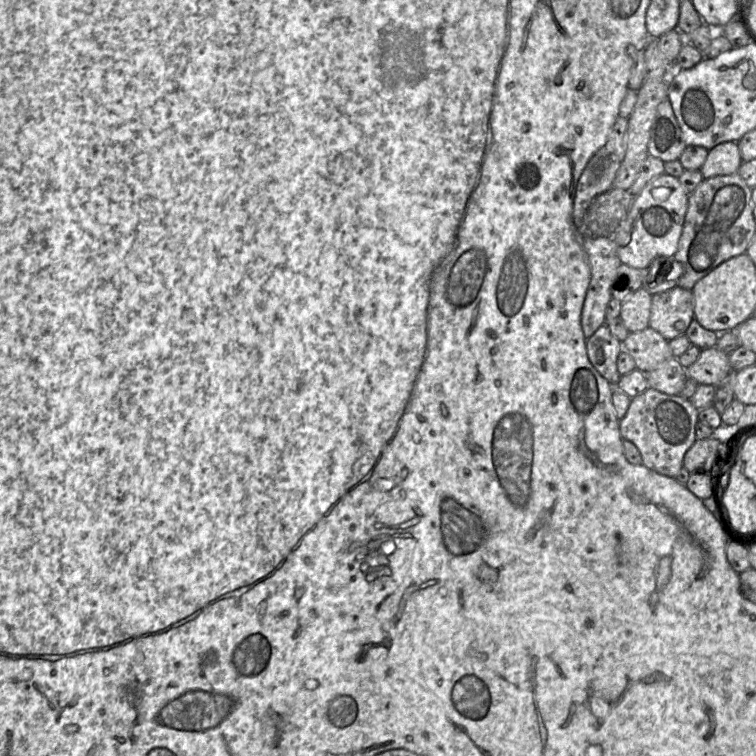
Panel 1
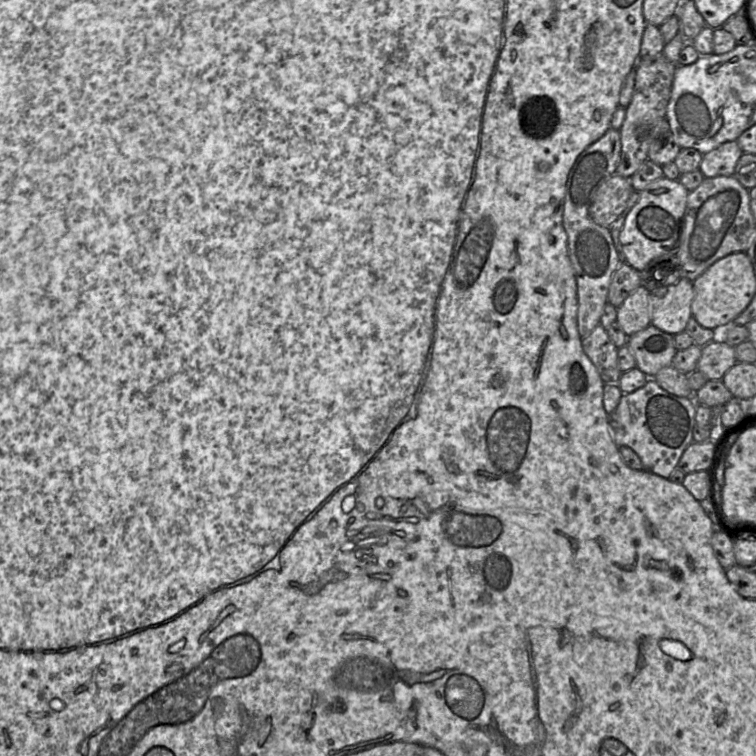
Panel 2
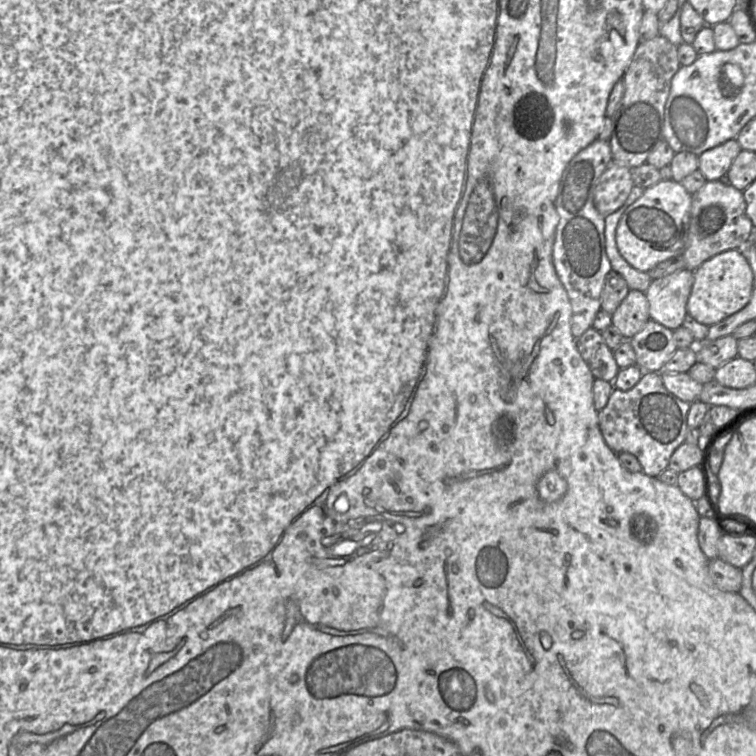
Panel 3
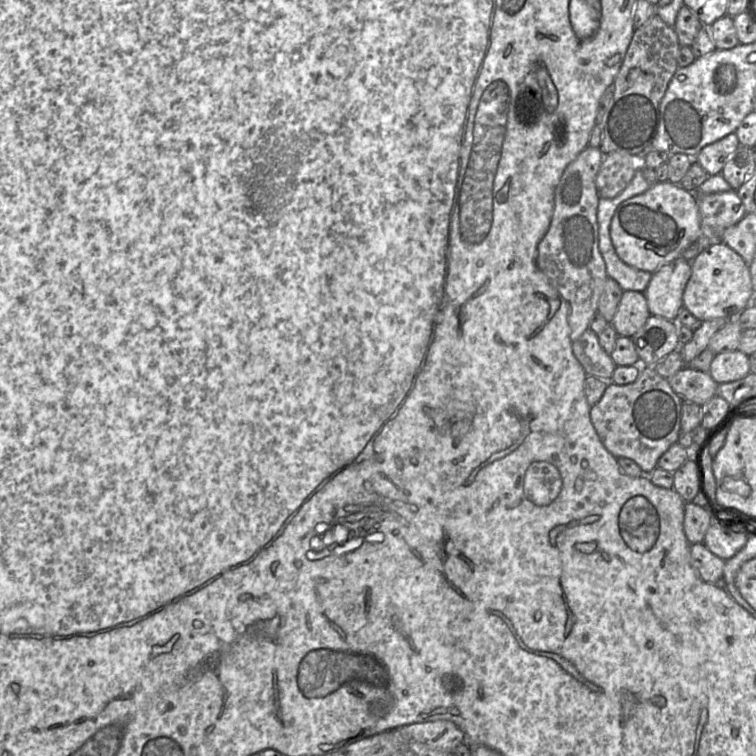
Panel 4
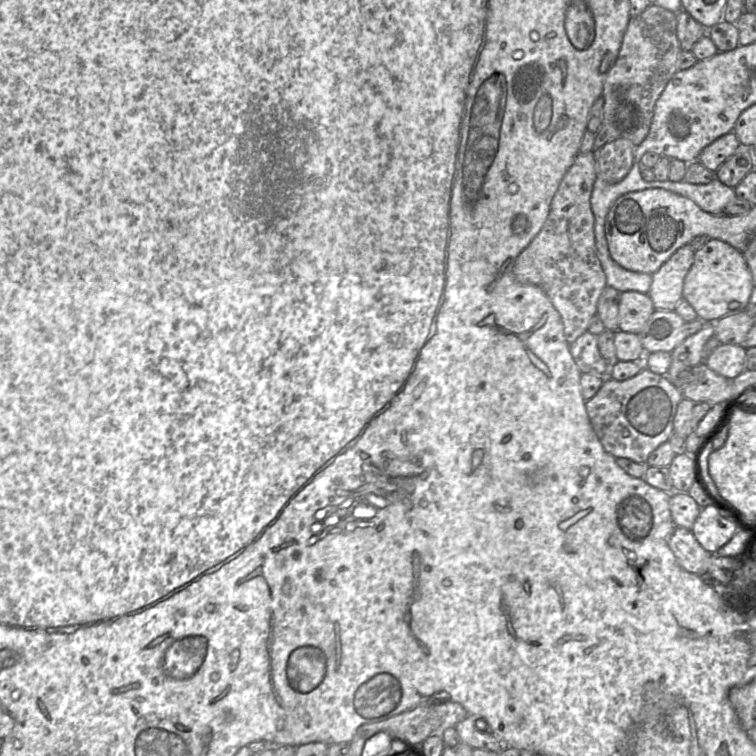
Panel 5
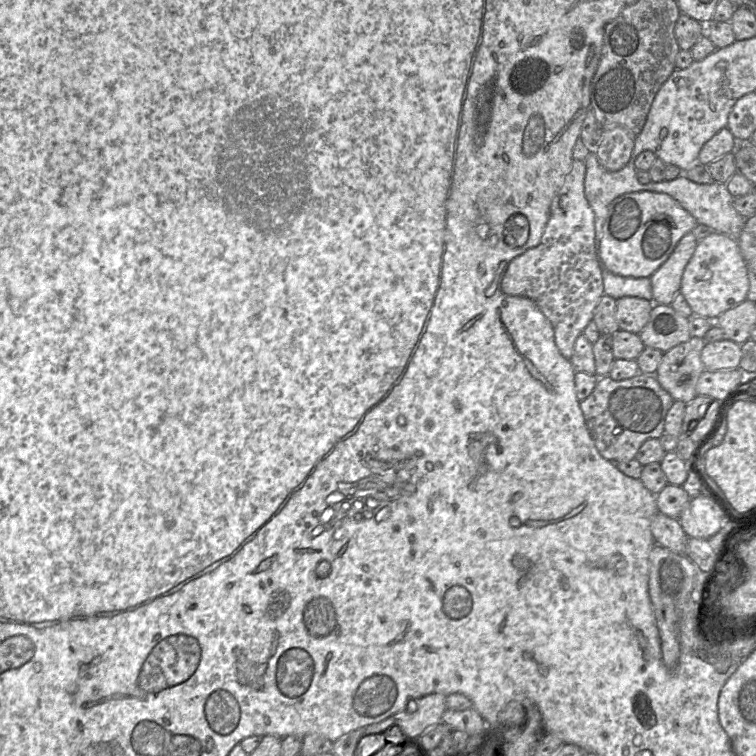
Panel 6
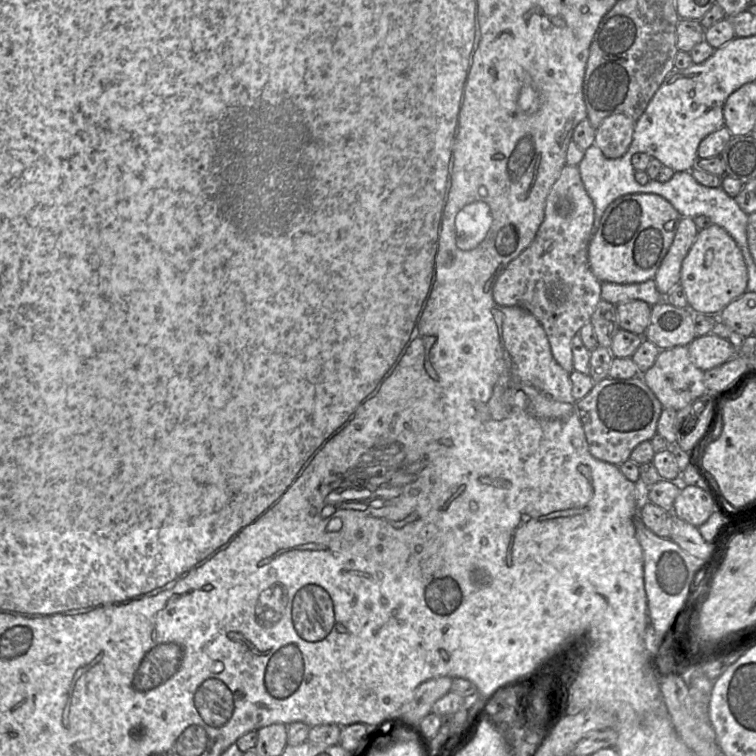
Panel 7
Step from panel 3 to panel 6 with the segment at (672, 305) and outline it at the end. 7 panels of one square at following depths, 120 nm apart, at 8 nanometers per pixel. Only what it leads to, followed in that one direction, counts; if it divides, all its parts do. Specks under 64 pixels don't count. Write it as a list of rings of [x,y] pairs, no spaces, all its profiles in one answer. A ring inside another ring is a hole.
[[[693,232],[684,235],[669,258],[650,276],[654,303],[671,305],[680,292],[683,272],[697,244]]]

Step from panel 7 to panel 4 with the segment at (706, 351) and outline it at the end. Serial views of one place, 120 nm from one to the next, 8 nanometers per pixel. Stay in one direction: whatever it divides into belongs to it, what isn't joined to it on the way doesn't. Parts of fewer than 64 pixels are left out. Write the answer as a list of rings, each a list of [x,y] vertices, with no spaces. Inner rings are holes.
[[[739,349],[715,354],[709,373],[718,384],[742,379],[750,373],[749,356]]]

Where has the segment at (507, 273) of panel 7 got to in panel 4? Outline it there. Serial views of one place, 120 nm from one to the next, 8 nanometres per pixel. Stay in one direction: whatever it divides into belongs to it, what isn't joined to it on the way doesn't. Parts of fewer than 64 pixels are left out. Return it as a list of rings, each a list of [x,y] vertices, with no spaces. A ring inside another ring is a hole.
[[[588,146],[565,168],[555,189],[550,225],[537,247],[537,267],[569,305],[568,324],[572,342],[589,328],[591,319],[598,312],[598,301],[608,277],[605,261],[599,250],[597,220],[600,197],[596,177],[604,156],[599,147]]]

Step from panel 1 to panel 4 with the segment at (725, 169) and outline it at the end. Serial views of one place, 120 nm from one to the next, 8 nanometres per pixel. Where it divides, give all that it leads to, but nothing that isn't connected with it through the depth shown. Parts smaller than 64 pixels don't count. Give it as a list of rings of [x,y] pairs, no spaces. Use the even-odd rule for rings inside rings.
[[[730,133],[722,139],[703,147],[693,159],[709,176],[721,174],[725,164],[739,146],[740,143],[736,133]]]

